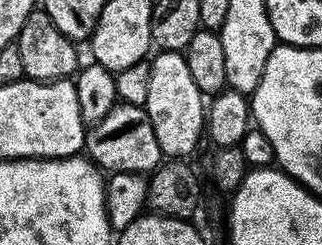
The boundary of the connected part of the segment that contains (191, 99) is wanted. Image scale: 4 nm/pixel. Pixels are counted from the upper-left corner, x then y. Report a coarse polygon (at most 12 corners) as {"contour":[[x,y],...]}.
{"contour":[[183,53],[150,62],[144,109],[166,158],[205,133],[204,94]]}

